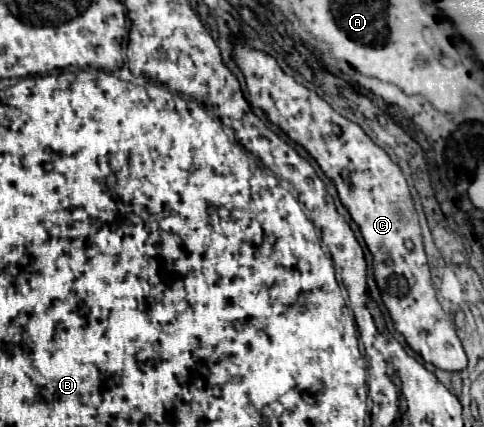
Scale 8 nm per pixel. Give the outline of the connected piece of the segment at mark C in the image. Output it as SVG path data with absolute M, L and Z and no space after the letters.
M238 41L234 47L234 61L246 77L250 103L262 109L294 143L302 145L316 159L326 177L334 181L342 205L360 227L372 253L374 277L396 331L404 335L406 343L422 355L426 363L444 371L466 369L468 359L456 335L452 317L444 313L436 299L436 289L422 247L418 215L398 163L394 163L356 123L344 119L322 97L286 75L274 57Z

